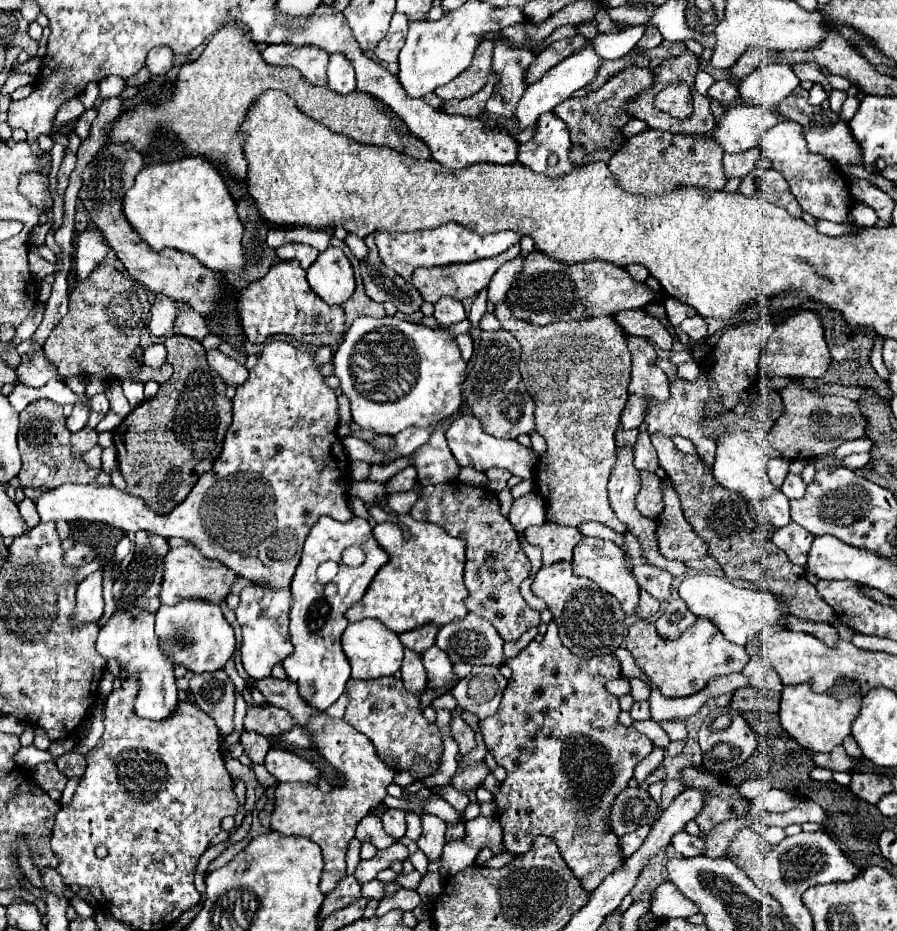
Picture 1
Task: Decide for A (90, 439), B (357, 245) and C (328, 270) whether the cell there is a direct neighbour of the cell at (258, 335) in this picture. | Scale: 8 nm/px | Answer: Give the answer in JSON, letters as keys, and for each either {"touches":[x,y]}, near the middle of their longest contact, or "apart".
{"A":"apart","B":"apart","C":{"touches":[317,294]}}

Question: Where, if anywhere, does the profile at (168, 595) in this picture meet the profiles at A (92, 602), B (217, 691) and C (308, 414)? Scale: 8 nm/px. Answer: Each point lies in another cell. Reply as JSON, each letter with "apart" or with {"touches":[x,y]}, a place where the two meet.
{"A":"apart","B":"apart","C":{"touches":[214,559]}}

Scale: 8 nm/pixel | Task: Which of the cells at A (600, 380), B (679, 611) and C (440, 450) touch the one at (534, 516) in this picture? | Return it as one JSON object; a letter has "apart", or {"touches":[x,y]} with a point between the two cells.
{"A":{"touches":[543,499]},"B":"apart","C":"apart"}

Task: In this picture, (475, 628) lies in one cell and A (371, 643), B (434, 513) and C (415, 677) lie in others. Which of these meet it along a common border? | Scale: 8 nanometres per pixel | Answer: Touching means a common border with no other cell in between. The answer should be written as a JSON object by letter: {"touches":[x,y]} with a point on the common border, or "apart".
{"A":"apart","B":{"touches":[491,624]},"C":"apart"}

